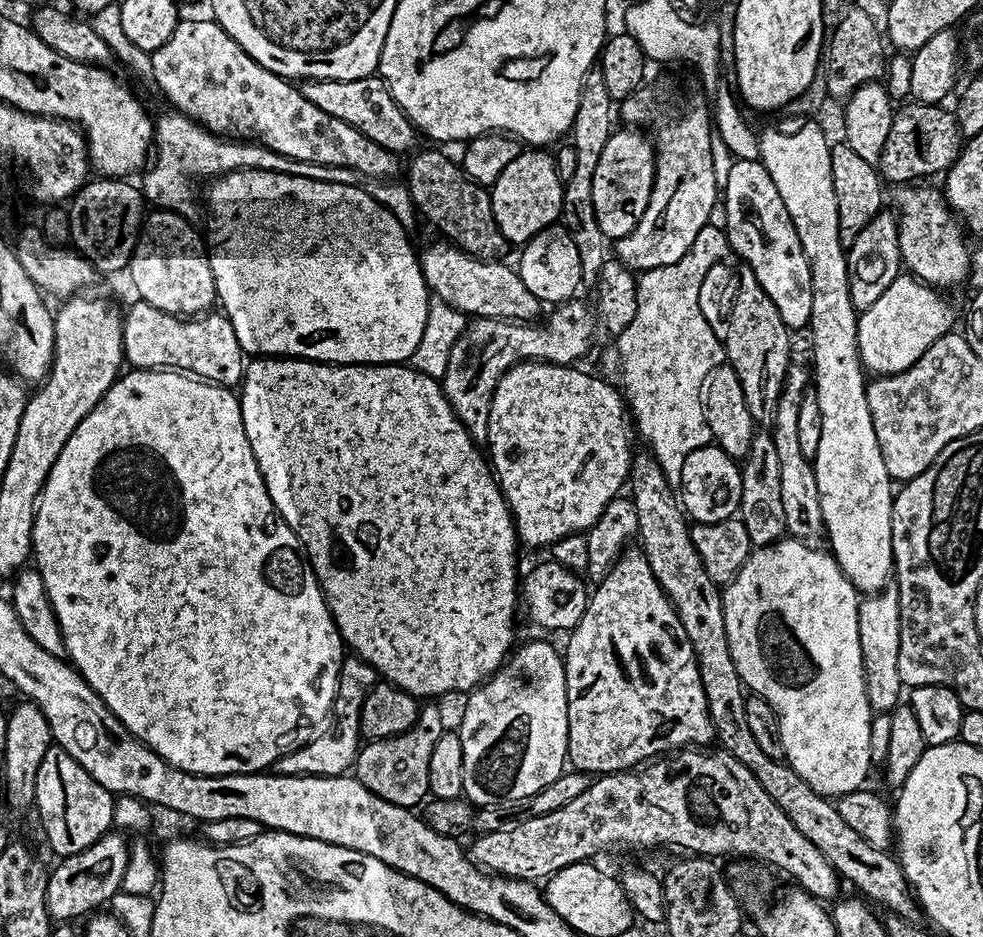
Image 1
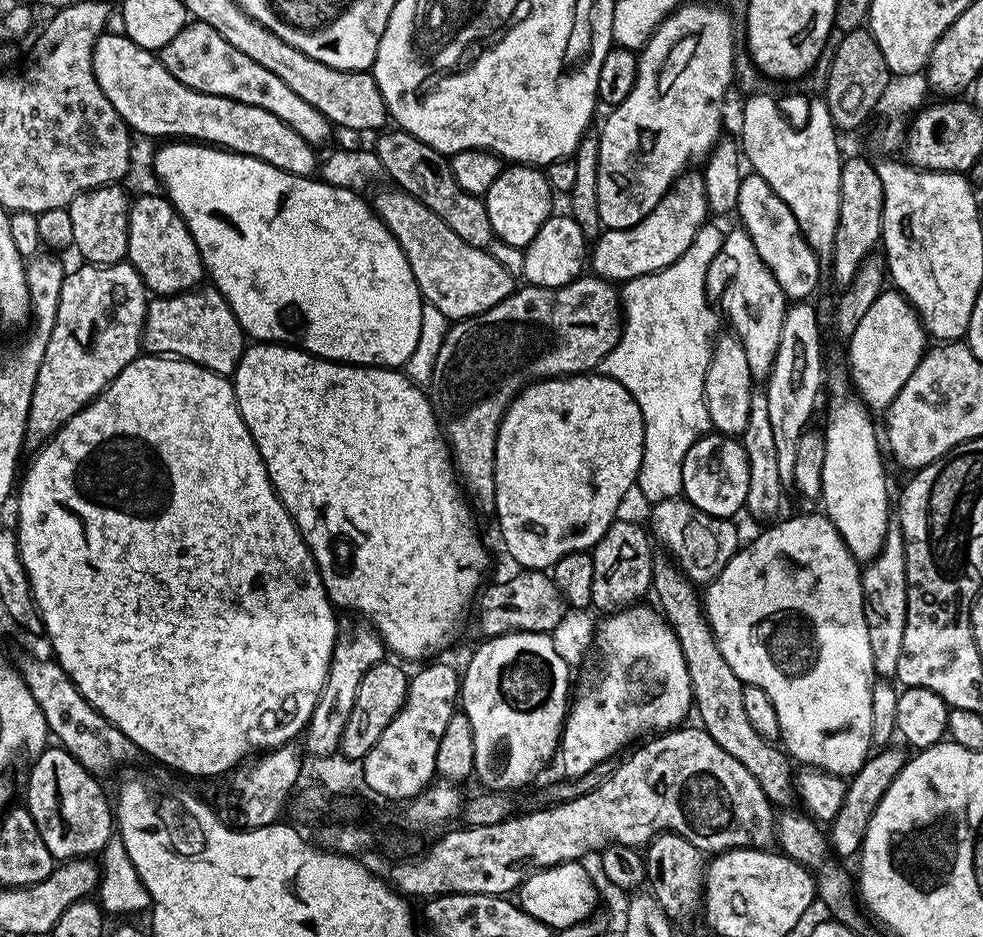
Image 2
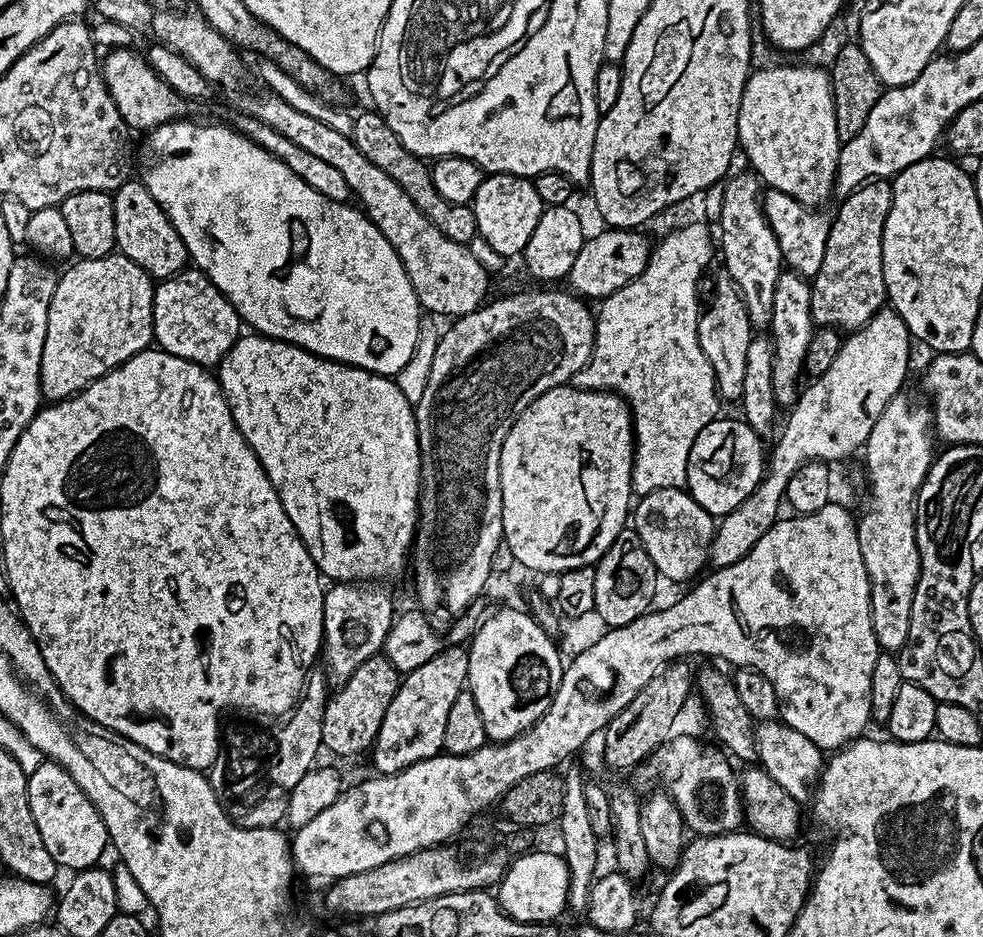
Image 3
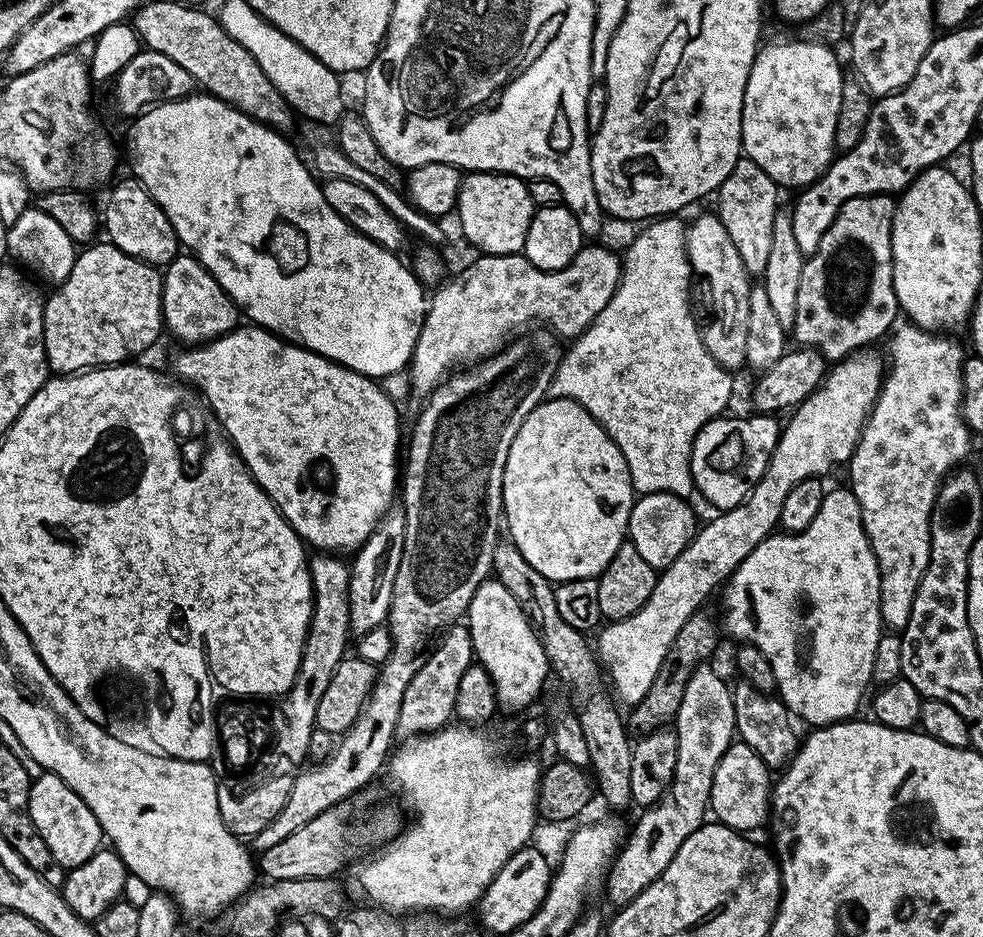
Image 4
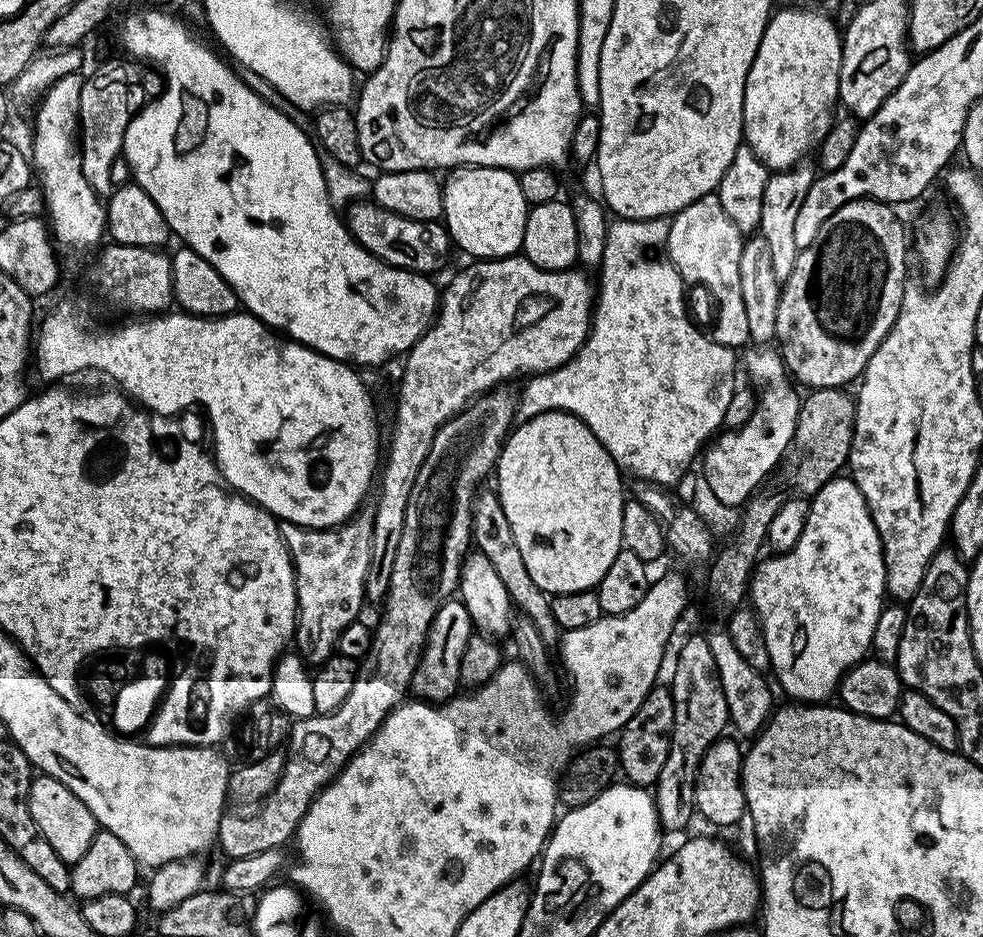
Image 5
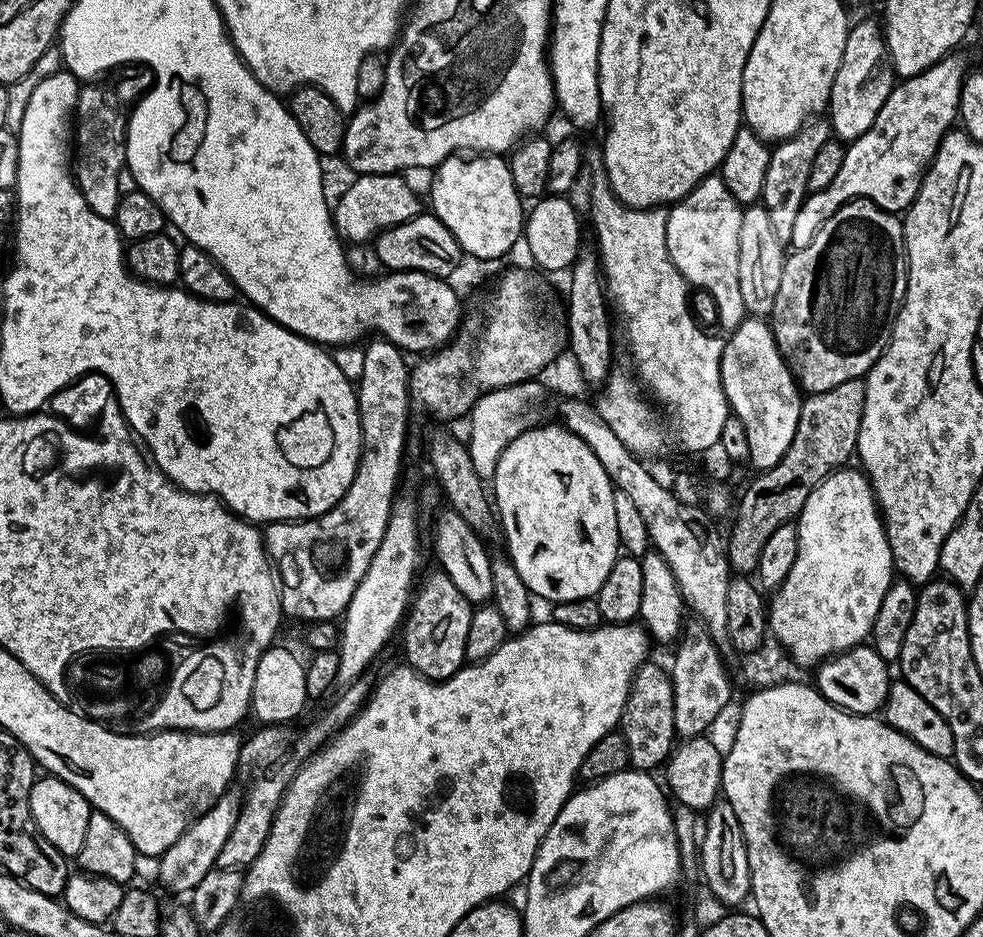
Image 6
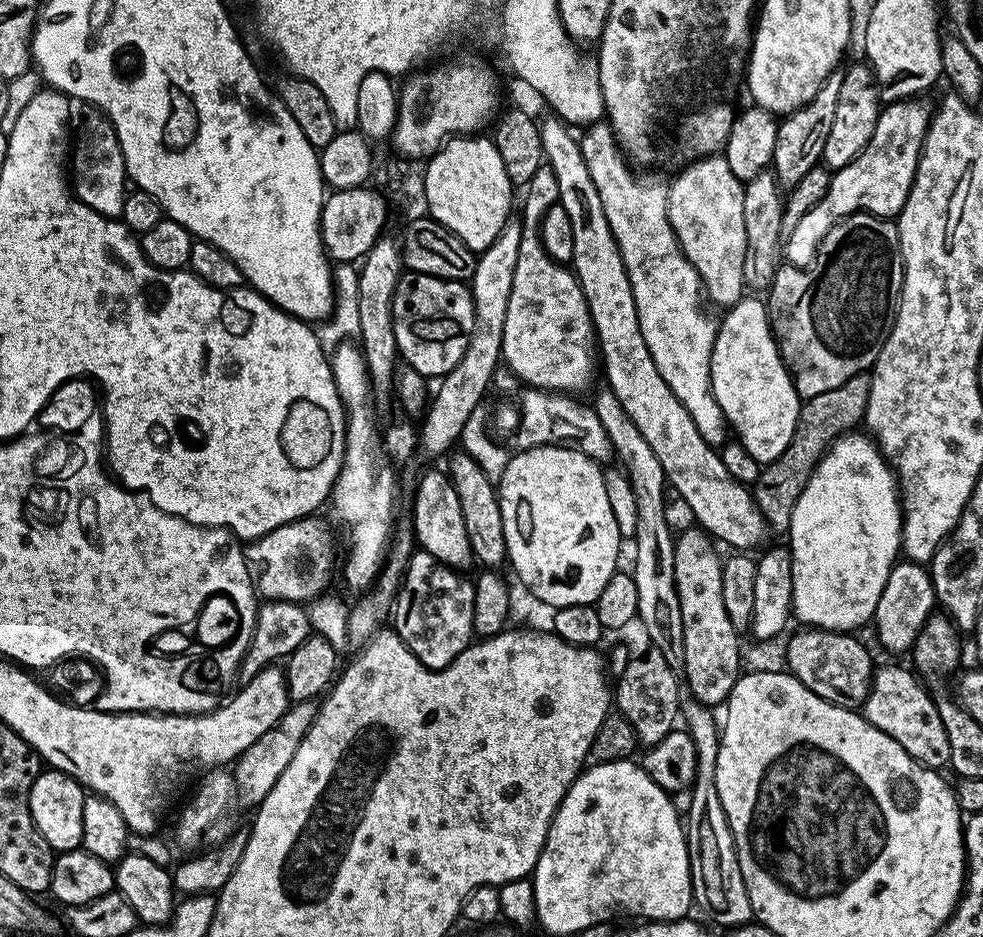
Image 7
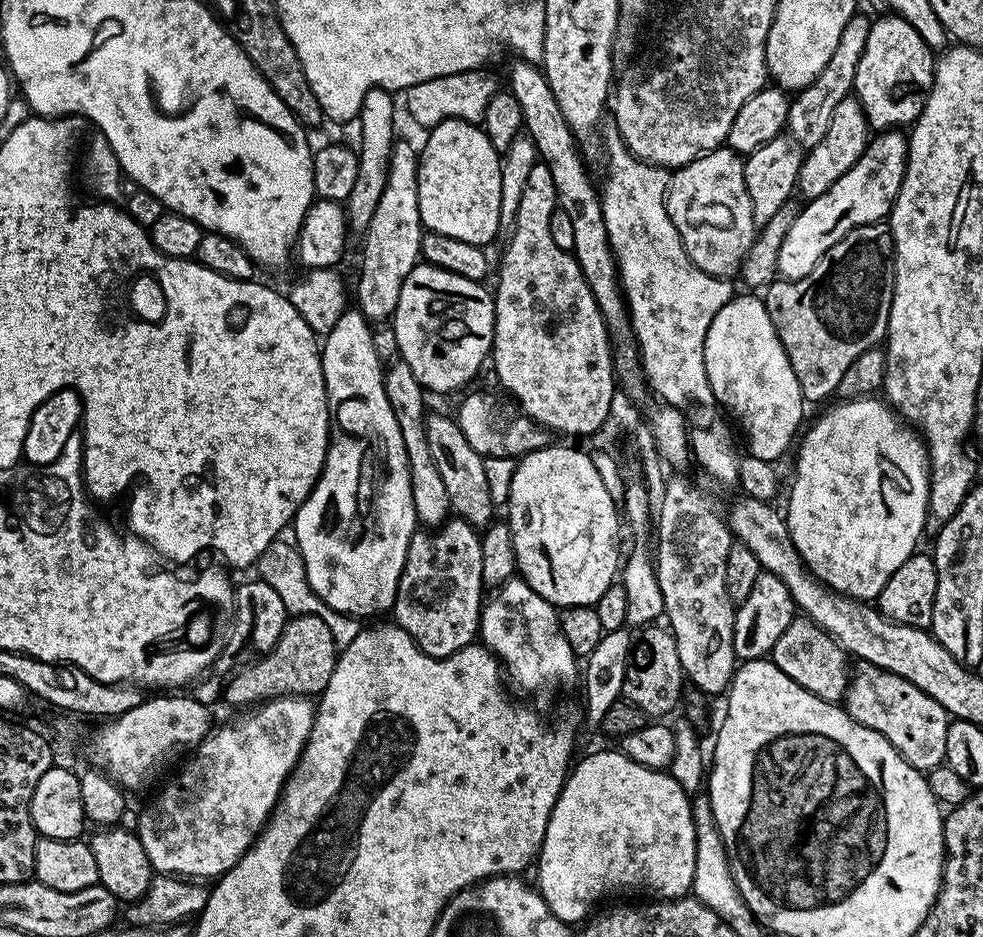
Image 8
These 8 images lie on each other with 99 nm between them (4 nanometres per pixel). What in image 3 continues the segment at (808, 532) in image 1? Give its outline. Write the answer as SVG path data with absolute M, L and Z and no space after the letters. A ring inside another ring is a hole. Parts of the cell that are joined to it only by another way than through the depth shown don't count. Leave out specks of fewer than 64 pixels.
M781 271L778 286L774 286L774 306L770 325L774 346L774 398L781 409L791 409L802 391L800 376L805 375L804 363L813 331L811 283L797 272Z

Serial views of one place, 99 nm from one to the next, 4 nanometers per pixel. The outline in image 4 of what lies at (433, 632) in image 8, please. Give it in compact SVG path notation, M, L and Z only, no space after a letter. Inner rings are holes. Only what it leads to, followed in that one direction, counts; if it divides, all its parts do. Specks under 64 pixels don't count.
M457 622L439 637L426 666L422 666L422 670L414 674L410 686L406 686L406 694L402 698L402 710L398 710L397 741L403 742L413 740L415 736L426 736L445 727L453 719L458 698L458 682L462 682L462 674L466 674L466 670L473 663L470 630L467 623Z

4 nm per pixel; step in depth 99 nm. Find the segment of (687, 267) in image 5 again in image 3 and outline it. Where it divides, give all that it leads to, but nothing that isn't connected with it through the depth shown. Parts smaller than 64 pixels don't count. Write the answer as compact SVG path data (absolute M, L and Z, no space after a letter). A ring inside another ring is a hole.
M731 283L718 285L712 305L709 308L707 305L698 322L698 342L714 370L716 391L720 393L721 401L736 402L740 399L742 382L746 378L746 349L750 347L753 335L754 329L740 293Z

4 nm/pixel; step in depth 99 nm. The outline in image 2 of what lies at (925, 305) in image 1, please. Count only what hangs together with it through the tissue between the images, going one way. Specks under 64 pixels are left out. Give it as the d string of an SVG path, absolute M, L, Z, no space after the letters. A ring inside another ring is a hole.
M885 290L880 293L878 298L874 298L870 311L864 315L862 322L858 322L854 334L846 341L846 348L848 348L846 372L850 377L850 384L855 395L865 408L873 413L877 412L876 414L883 413L888 408L890 402L898 394L898 390L902 390L902 386L906 386L906 378L910 378L910 374L914 374L918 362L923 358L926 351L924 340L926 341L924 323L920 321L920 315L914 311L902 293Z

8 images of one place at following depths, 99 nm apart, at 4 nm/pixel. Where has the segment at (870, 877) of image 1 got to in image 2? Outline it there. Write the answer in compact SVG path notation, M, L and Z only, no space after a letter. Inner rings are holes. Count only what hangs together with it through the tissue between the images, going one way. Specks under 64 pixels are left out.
M662 556L657 557L652 563L652 590L658 596L661 613L678 638L679 646L682 647L686 668L690 673L693 705L696 714L700 716L701 727L714 738L718 746L722 746L732 758L737 758L738 762L754 775L755 781L773 805L791 805L788 803L791 802L792 796L794 800L793 763L773 741L762 739L751 725L743 707L746 686L734 674L730 664L718 649L697 587L673 561Z

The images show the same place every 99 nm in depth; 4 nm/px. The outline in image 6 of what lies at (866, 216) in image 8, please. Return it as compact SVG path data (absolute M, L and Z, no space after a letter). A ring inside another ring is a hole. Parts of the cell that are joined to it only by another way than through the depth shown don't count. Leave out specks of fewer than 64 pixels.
M949 54L922 74L901 79L886 98L882 110L878 110L874 126L847 145L842 170L838 170L834 182L804 200L798 218L794 218L791 247L806 247L826 218L850 200L872 200L888 212L903 213L918 194L942 138L957 123L965 75L963 62L956 54Z

